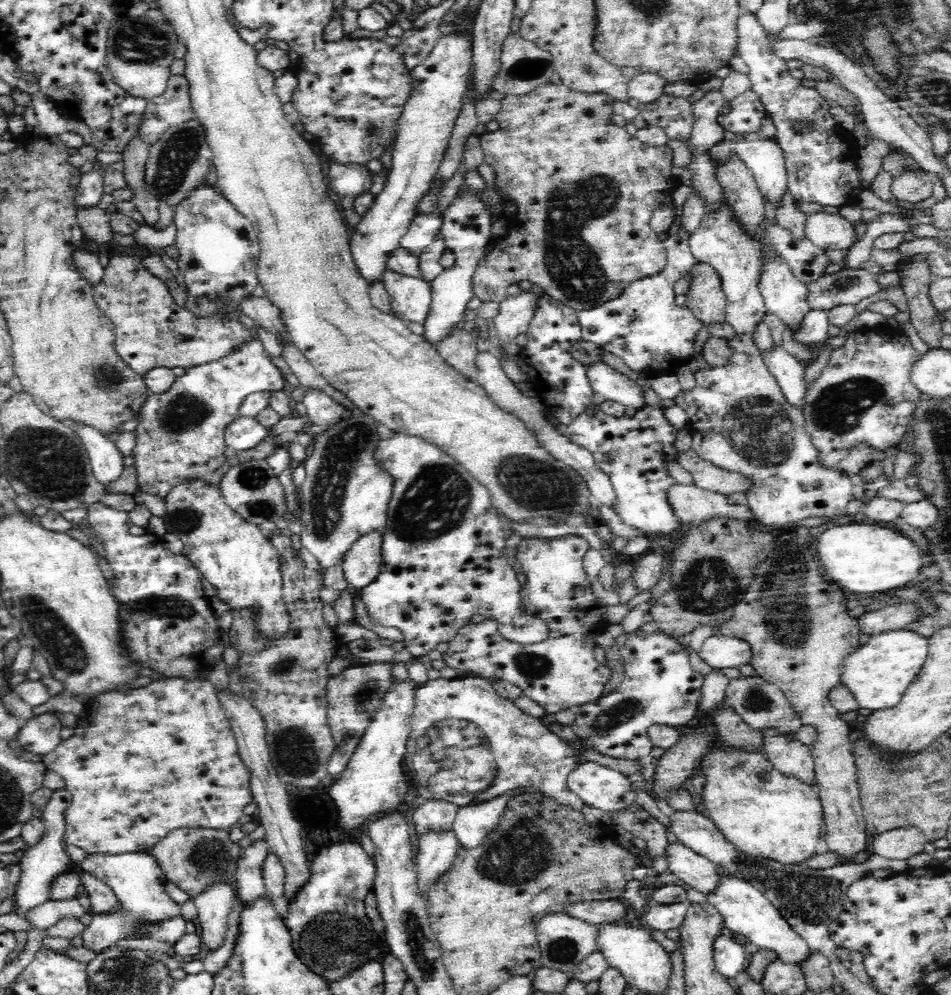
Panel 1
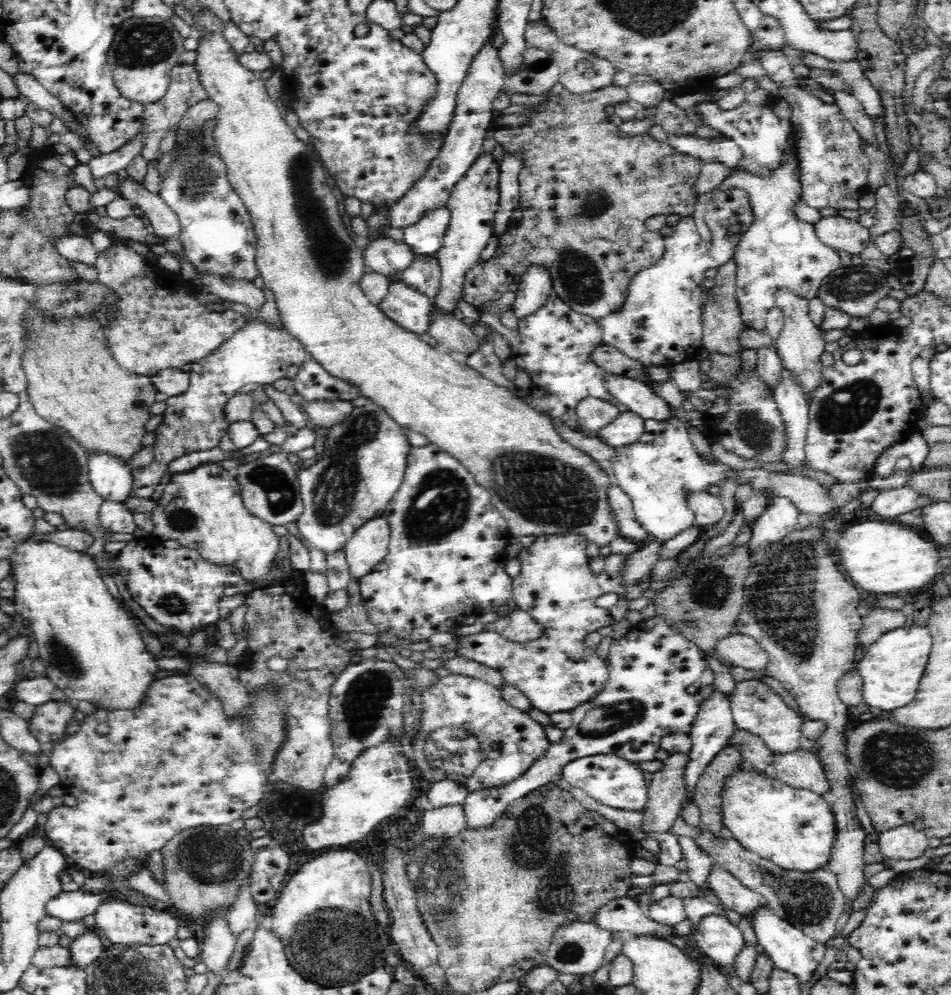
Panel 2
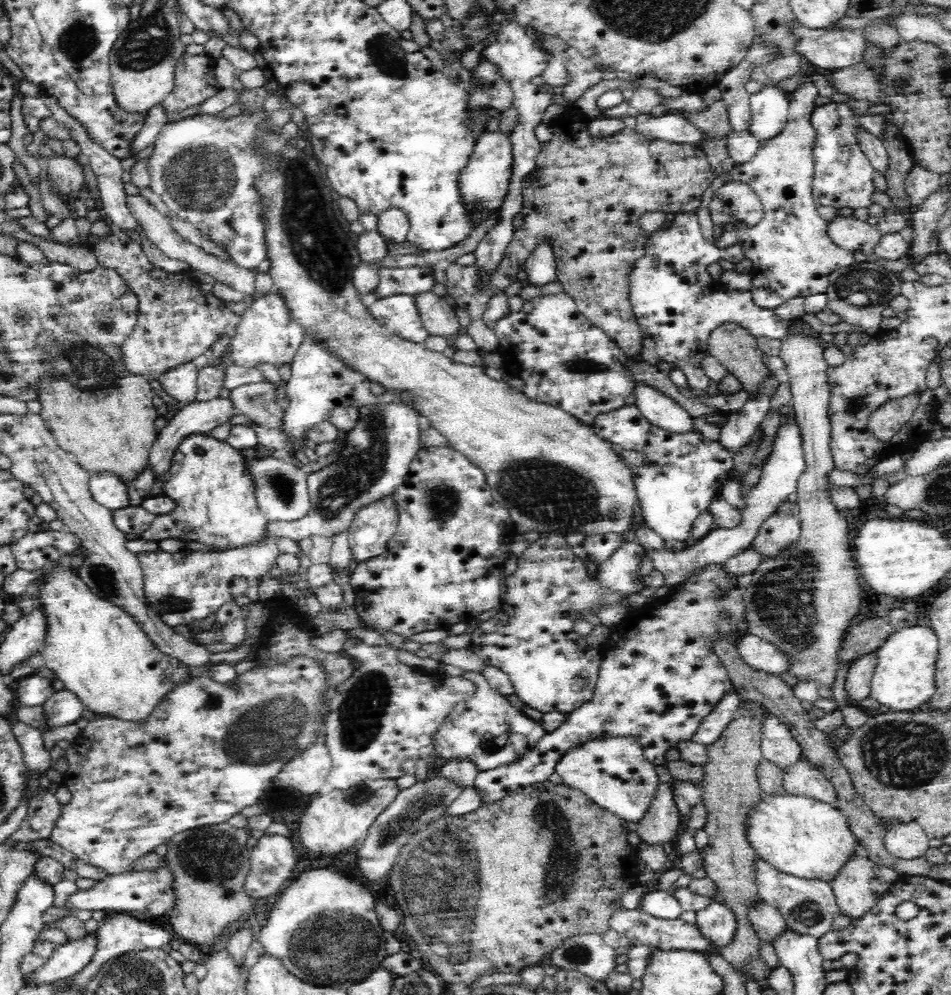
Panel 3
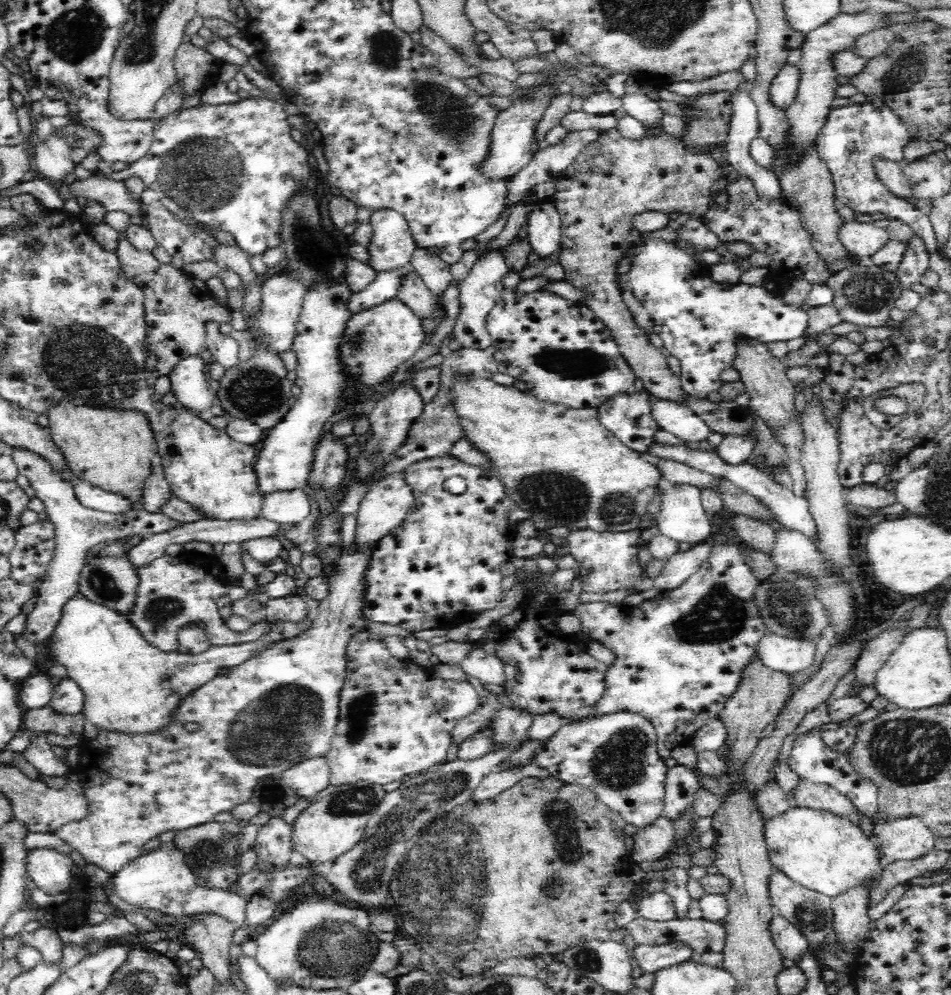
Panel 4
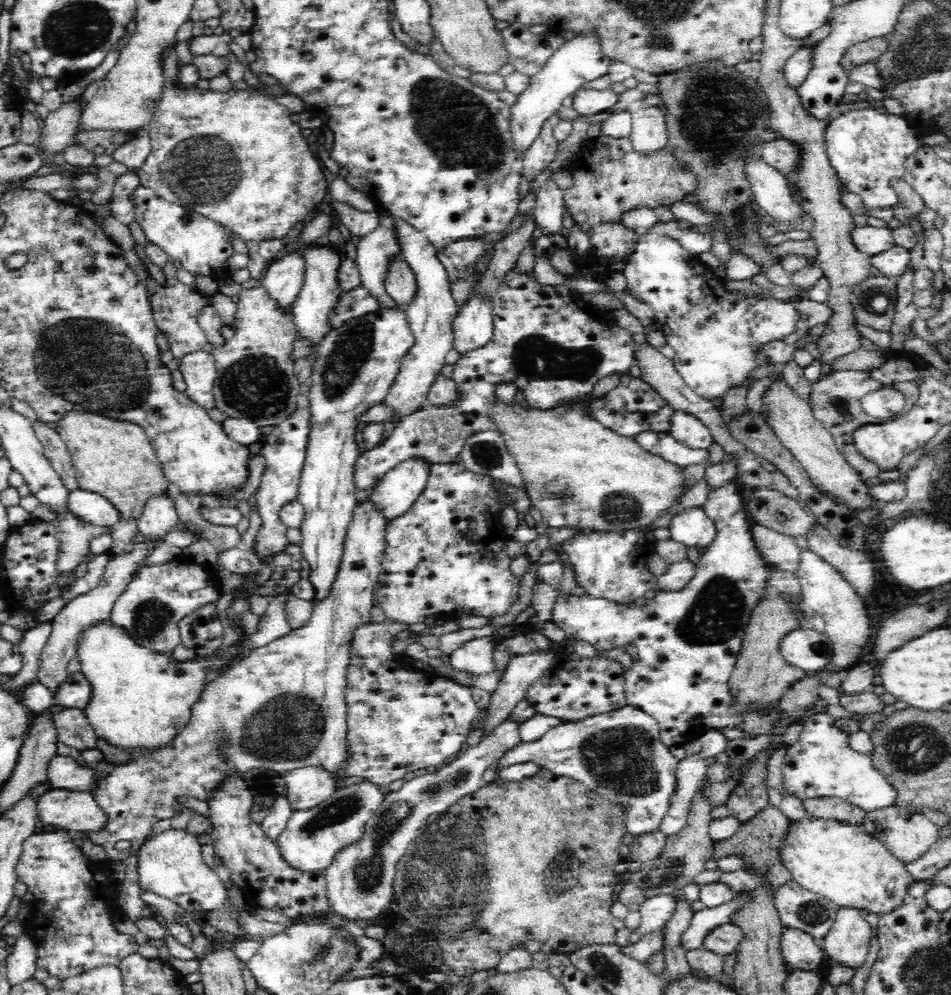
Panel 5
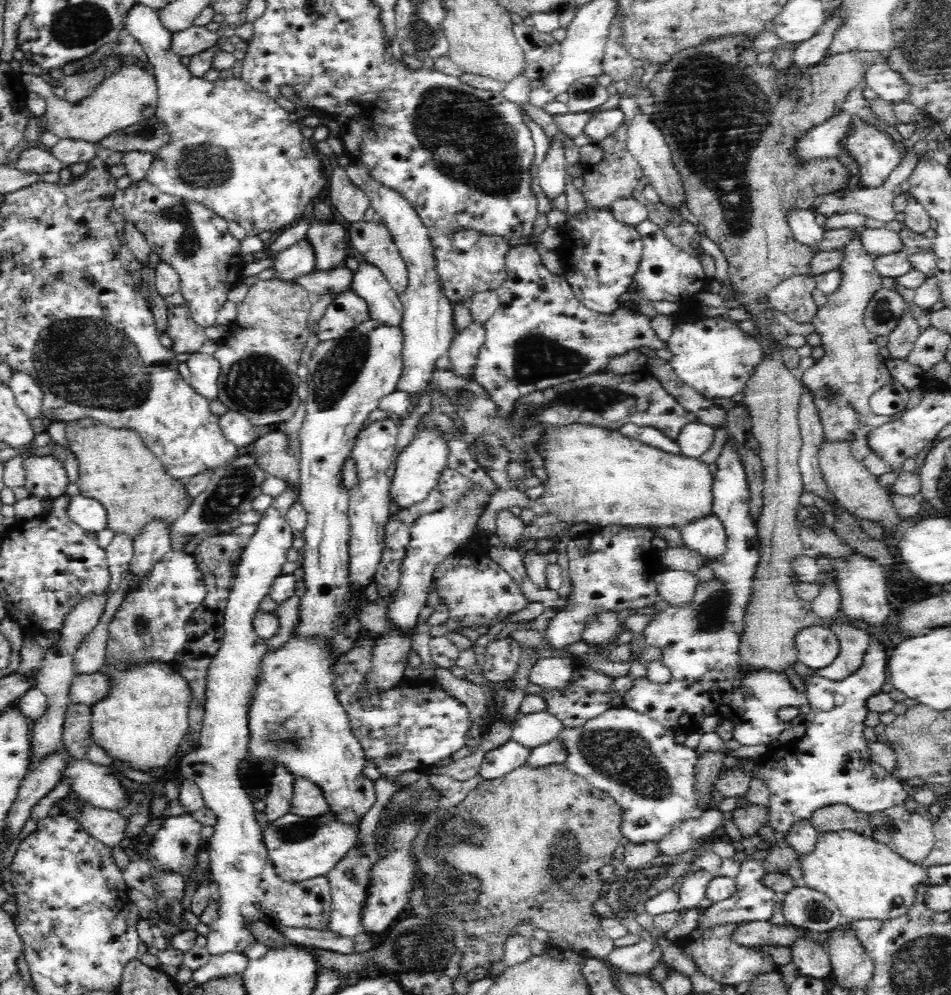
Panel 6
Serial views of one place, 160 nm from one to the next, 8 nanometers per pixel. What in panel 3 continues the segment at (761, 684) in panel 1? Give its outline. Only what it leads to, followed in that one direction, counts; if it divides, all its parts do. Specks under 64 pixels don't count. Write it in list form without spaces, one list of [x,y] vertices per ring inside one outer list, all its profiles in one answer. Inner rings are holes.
[[[769,710],[764,712],[761,747],[763,758],[782,770],[801,758],[800,743],[793,737],[789,726]]]

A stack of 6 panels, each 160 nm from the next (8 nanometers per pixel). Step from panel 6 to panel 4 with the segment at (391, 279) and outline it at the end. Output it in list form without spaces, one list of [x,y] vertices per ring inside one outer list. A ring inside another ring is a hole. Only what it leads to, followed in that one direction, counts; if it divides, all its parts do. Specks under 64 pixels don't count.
[[[410,271],[402,280],[402,288],[396,293],[396,298],[401,299],[410,310],[414,311],[421,319],[442,319],[446,316],[442,302],[430,292],[425,283]]]

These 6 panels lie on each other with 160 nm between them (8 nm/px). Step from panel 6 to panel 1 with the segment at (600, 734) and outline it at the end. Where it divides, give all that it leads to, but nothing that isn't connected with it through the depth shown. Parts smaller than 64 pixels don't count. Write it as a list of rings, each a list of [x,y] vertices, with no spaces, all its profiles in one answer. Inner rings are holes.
[[[584,762],[568,775],[567,785],[584,804],[615,811],[634,804],[633,778],[596,762]]]

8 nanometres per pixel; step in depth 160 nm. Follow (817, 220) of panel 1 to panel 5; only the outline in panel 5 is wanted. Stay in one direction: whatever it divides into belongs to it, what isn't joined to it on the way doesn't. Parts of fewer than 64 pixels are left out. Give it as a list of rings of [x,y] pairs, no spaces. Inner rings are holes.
[[[870,225],[858,226],[852,228],[850,235],[852,235],[852,243],[856,245],[856,248],[870,256],[888,250],[895,245],[890,228],[879,228]]]

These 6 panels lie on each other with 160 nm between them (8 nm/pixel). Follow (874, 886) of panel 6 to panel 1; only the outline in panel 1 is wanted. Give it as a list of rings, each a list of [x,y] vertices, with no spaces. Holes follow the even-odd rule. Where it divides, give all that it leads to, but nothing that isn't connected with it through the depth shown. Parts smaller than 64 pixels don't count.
[[[744,747],[730,748],[714,748],[710,754],[704,754],[702,758],[702,774],[706,776],[706,784],[704,784],[704,792],[702,792],[702,800],[704,800],[704,806],[710,810],[710,820],[716,822],[716,827],[722,836],[726,837],[726,840],[730,841],[730,844],[734,845],[736,849],[740,849],[743,853],[748,853],[752,856],[764,857],[770,860],[775,860],[780,864],[798,864],[798,862],[804,862],[808,858],[812,858],[819,851],[821,847],[819,836],[826,832],[825,818],[823,813],[823,806],[820,800],[820,793],[818,785],[802,782],[801,779],[794,778],[793,775],[782,774],[782,772],[776,770],[774,765],[770,763],[770,760],[762,751],[754,751],[744,749]]]

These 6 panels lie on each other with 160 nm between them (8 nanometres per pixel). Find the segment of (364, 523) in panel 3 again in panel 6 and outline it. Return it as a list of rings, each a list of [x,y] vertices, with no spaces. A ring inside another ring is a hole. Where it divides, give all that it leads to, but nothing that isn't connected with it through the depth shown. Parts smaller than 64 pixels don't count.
[[[419,430],[417,436],[403,448],[397,456],[395,474],[388,488],[388,495],[392,503],[396,503],[400,510],[414,507],[416,503],[422,502],[434,490],[439,482],[439,474],[444,467],[448,467],[448,441],[442,437],[437,430]]]

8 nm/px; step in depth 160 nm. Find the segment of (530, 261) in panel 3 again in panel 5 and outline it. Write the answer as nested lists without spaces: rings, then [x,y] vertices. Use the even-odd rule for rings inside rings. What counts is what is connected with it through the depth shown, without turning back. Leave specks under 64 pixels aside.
[[[544,177],[536,194],[533,215],[536,224],[543,228],[546,236],[560,232],[564,209],[562,189],[558,187],[554,180]]]

